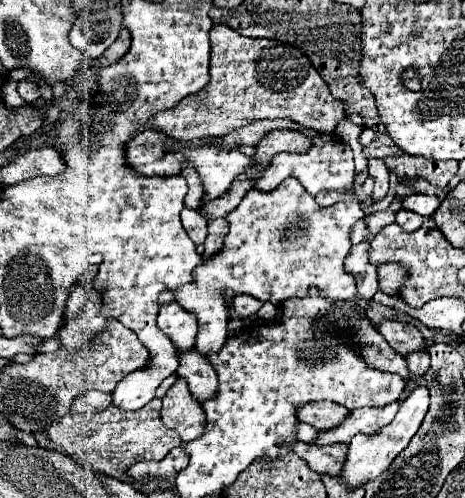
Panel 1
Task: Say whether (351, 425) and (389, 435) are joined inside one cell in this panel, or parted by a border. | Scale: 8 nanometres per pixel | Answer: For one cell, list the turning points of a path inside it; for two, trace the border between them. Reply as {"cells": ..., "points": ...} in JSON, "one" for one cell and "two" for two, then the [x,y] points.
{"cells":"two","points":[[347,445],[356,434],[376,434],[384,426],[391,424],[398,413],[400,402]]}

